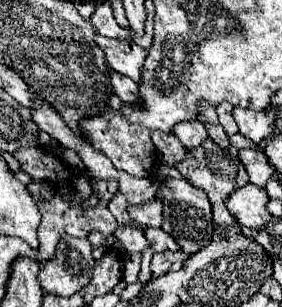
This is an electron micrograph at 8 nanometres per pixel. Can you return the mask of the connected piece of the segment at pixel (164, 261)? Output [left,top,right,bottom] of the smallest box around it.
[152,251,190,277]

